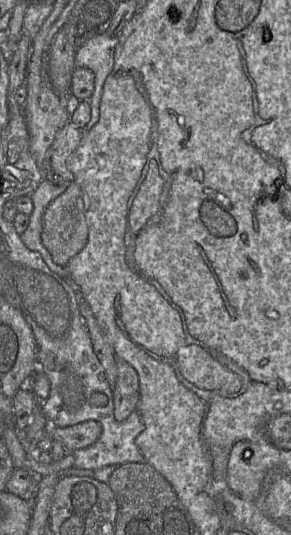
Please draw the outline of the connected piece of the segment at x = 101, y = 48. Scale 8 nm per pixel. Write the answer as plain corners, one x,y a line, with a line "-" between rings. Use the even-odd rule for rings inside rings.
107,34
97,35
76,50
75,66
87,67
95,75
94,90
89,101
90,120
83,131
90,130
99,120
100,101
105,79
114,65
114,51
118,44
118,37

